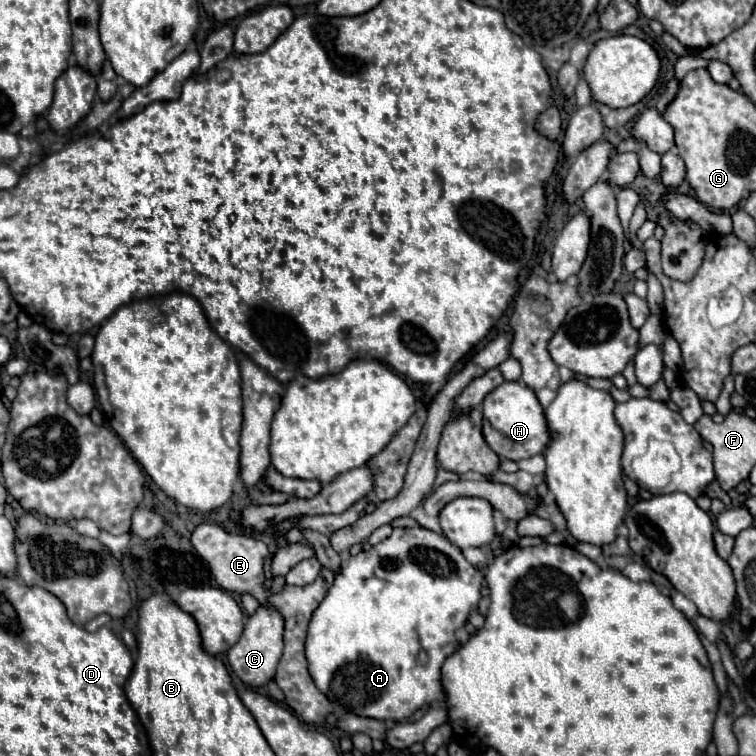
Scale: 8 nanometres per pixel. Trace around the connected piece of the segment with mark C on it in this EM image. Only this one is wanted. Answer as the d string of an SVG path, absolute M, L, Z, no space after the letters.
M259 605L259 609L247 617L241 639L227 651L227 661L233 673L251 687L261 687L275 675L275 667L283 653L283 617L273 605Z

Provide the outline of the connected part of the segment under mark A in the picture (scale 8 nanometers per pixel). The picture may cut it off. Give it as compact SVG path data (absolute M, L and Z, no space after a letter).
M393 529L391 537L387 537L383 543L377 543L357 555L351 555L347 565L341 565L339 573L335 575L333 585L329 587L327 595L319 603L319 607L313 611L309 629L307 629L307 639L305 639L305 657L309 663L309 675L313 677L317 689L331 701L335 707L341 707L349 713L361 715L361 717L371 717L379 721L403 721L413 715L415 709L429 705L437 699L443 699L443 687L441 687L441 665L443 661L455 651L455 629L461 627L467 621L467 615L471 609L477 607L481 599L481 581L483 575L477 571L471 563L465 561L461 551L453 547L443 535L437 535L435 531L427 529Z

